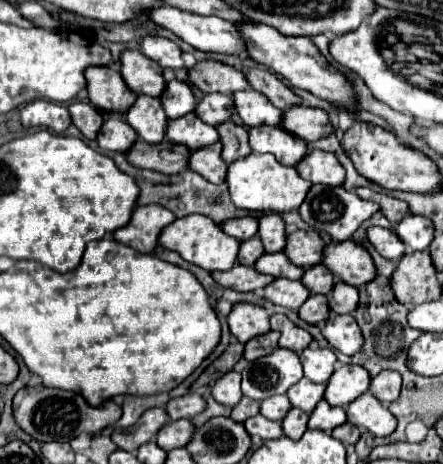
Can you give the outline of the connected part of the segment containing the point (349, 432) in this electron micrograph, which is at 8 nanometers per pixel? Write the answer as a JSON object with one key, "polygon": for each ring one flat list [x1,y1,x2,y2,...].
{"polygon":[[345,422,343,426,337,426,337,428,333,430,333,438,341,440,345,446,347,446,347,444,355,444,355,442,359,440,359,436,361,436,359,428,353,426,353,424,349,424,349,422]]}

